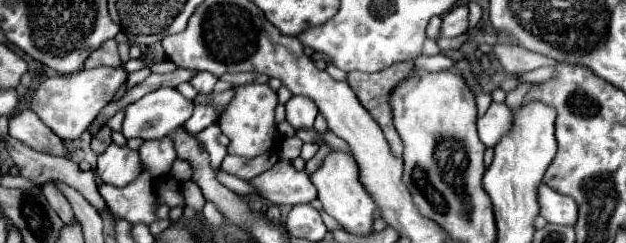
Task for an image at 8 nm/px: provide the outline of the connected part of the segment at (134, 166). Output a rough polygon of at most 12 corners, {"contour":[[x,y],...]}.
{"contour":[[110,145],[98,155],[104,183],[126,187],[142,173],[138,151]]}

